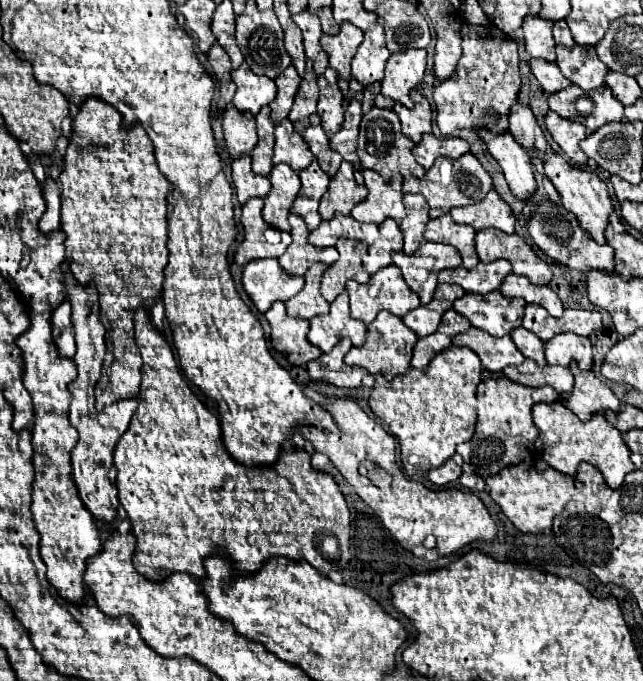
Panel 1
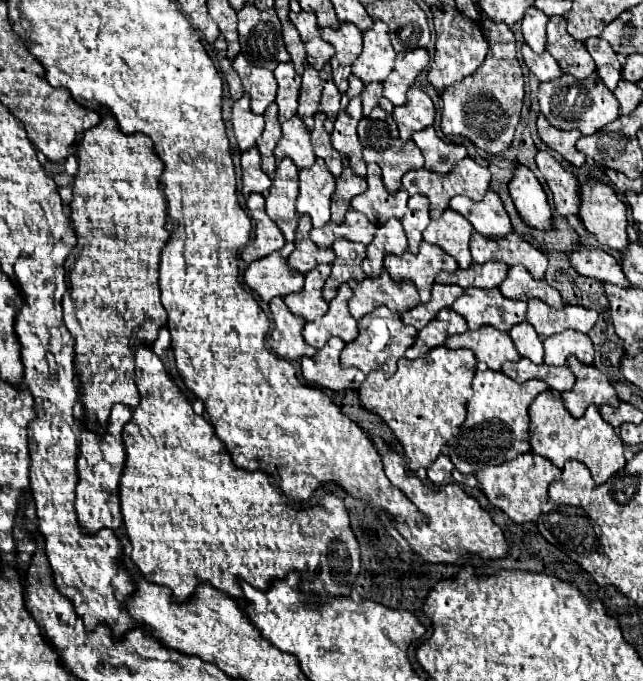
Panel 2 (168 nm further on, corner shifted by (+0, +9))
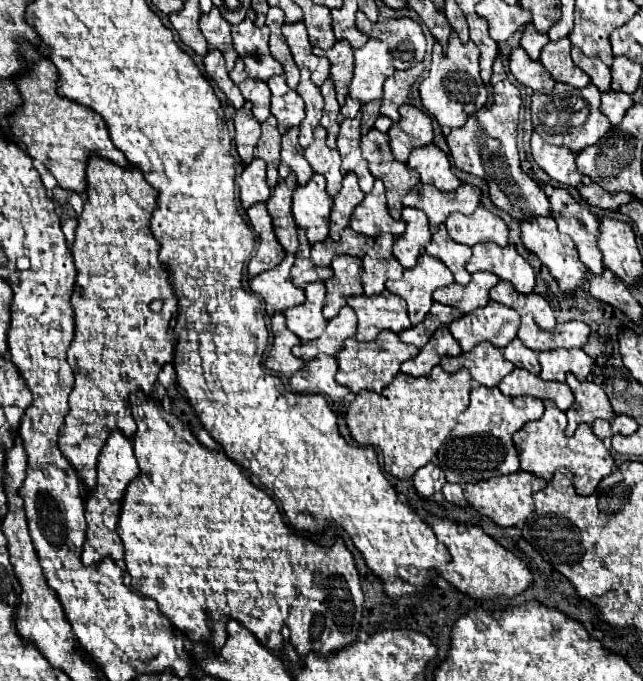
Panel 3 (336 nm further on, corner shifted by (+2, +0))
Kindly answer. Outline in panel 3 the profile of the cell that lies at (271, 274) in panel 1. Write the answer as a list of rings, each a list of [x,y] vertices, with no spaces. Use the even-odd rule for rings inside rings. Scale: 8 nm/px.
[[[287,255],[275,269],[261,273],[249,281],[251,291],[265,301],[265,309],[269,315],[281,313],[305,301],[305,293],[291,283],[289,271],[293,263],[295,263],[295,257]]]

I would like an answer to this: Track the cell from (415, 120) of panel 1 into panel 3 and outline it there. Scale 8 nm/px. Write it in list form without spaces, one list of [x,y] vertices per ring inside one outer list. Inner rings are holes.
[[[401,105],[399,107],[401,119],[391,125],[389,129],[389,145],[397,161],[407,163],[409,155],[417,147],[425,147],[433,141],[433,129],[431,119],[421,109],[415,109],[413,105]]]

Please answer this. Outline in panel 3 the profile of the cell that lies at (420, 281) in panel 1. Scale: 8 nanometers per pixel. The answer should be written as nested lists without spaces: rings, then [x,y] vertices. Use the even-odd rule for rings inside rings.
[[[421,255],[413,269],[405,269],[401,279],[387,281],[385,287],[393,295],[399,295],[407,301],[411,323],[419,325],[431,309],[433,291],[439,287],[447,287],[453,281],[453,273],[445,267],[443,261],[431,255]]]

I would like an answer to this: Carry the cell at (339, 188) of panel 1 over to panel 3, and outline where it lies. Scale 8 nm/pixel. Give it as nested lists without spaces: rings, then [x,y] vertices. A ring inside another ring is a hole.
[[[347,173],[343,179],[343,189],[339,191],[339,195],[333,199],[333,211],[331,211],[331,225],[329,225],[329,237],[333,241],[339,241],[341,231],[349,225],[349,217],[353,213],[353,209],[363,201],[365,193],[361,191],[355,173]]]

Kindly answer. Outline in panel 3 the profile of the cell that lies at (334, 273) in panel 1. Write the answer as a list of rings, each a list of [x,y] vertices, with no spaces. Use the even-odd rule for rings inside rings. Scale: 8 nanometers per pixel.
[[[335,257],[335,261],[331,263],[333,269],[333,277],[325,281],[327,287],[327,295],[325,295],[325,307],[323,307],[323,315],[325,319],[333,319],[341,307],[345,307],[347,297],[351,295],[363,295],[363,287],[361,287],[361,259],[357,257]]]

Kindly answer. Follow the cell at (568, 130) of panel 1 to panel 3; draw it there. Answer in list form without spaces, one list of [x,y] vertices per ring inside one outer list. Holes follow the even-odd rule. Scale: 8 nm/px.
[[[537,133],[531,137],[531,155],[535,163],[557,183],[565,187],[579,187],[583,175],[575,167],[575,155],[569,149],[545,143]]]

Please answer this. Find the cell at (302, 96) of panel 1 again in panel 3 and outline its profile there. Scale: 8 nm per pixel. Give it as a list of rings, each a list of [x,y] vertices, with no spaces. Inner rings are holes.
[[[307,69],[301,71],[301,81],[297,91],[301,93],[303,101],[305,101],[305,119],[301,123],[301,145],[307,145],[313,137],[313,129],[319,125],[321,113],[323,113],[323,97],[317,85],[311,83]]]

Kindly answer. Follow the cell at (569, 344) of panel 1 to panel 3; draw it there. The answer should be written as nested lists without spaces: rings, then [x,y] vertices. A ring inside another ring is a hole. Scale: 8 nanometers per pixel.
[[[583,349],[541,351],[539,363],[539,377],[545,381],[565,381],[567,373],[573,373],[579,381],[587,381],[591,373],[591,357]]]

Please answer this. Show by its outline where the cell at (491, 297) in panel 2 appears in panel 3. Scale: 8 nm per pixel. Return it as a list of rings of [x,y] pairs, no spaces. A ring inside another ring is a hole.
[[[489,301],[487,307],[453,321],[449,325],[449,331],[461,345],[463,353],[471,351],[483,341],[489,341],[491,345],[503,349],[511,339],[517,337],[519,321],[521,317],[515,313],[515,309],[507,309],[497,301]]]

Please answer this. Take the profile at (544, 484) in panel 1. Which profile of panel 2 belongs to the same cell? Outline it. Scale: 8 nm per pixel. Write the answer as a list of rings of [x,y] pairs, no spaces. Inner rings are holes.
[[[525,452],[505,464],[485,468],[475,476],[481,482],[481,488],[493,506],[501,508],[513,522],[525,524],[525,522],[535,522],[539,518],[541,506],[545,506],[549,498],[547,496],[549,486],[561,476],[561,468],[557,468],[547,458],[535,452]]]

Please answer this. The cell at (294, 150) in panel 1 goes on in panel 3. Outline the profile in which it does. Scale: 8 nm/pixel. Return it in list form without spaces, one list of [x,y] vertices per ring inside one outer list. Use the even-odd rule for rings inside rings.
[[[295,127],[295,129],[291,129],[291,131],[287,131],[283,135],[283,143],[281,143],[281,147],[283,147],[283,151],[281,151],[281,167],[287,173],[289,171],[295,173],[299,185],[305,185],[311,179],[313,171],[311,171],[311,167],[309,167],[309,163],[307,163],[307,159],[303,155],[303,147],[297,143],[297,137],[299,137],[299,127]]]

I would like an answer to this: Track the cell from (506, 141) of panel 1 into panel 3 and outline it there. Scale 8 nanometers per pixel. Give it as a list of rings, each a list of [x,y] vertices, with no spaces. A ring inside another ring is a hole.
[[[539,217],[539,221],[523,221],[523,225],[521,225],[521,241],[551,271],[551,275],[555,277],[563,297],[575,297],[577,289],[583,287],[587,267],[579,261],[579,255],[577,255],[577,249],[575,249],[575,243],[571,241],[571,237],[559,233],[557,221],[551,219],[551,217]]]

